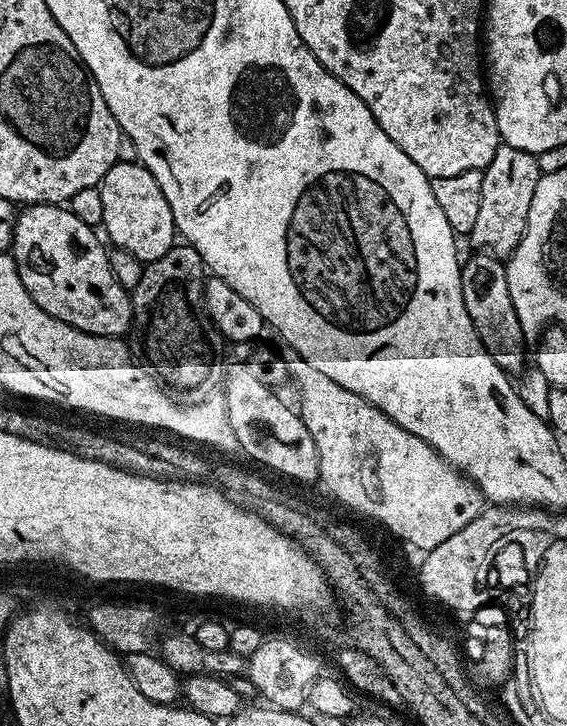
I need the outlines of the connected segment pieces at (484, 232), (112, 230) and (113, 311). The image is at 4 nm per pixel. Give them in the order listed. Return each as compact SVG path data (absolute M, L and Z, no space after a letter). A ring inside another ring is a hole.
M501 143L499 150L483 168L482 203L478 210L478 219L470 234L473 249L497 258L507 258L518 246L526 230L530 214L530 202L534 202L534 190L538 186L541 173L539 162L533 153L518 150L514 146Z
M117 162L101 178L98 185L102 194L102 210L104 211L103 235L108 235L107 243L112 248L121 248L134 254L134 258L157 260L162 258L177 243L178 233L174 214L170 214L170 202L166 202L166 194L154 182L154 174L146 170L139 162Z
M29 204L19 209L12 226L10 255L22 278L22 286L38 302L46 314L88 332L91 336L123 337L132 326L132 301L129 289L118 286L114 274L110 274L110 262L105 245L100 245L97 229L86 226L86 222L74 218L66 206L58 204Z

